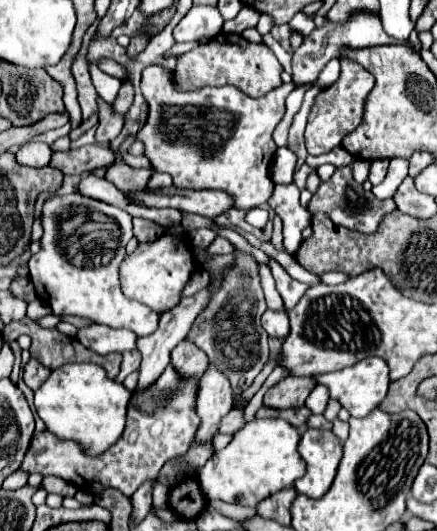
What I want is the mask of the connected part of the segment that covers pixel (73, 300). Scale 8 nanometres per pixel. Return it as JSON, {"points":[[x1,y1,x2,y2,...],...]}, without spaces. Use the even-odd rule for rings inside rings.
{"points":[[66,194,66,196,54,196,50,198,46,204,44,204,44,210,42,210,42,224,44,224,44,236,42,236,42,248,38,254,34,254,30,258,30,280,34,282,36,286,36,292,38,296,48,302,50,308,54,308,54,314,74,314,74,316,82,316,82,318,90,318,92,322,96,324,106,324,106,326,112,326,112,328,128,328,132,330,134,334,138,336,150,336,156,328,158,328,158,314,154,314,154,310,150,310,148,306,140,304,140,302,134,302,130,298,126,298,120,290,120,280,118,280,118,266,120,262,124,260,126,256,126,244,128,240,132,238,132,216,112,204,106,204,106,202,100,202,100,200,94,200,94,198,88,198,88,196,82,196,82,194],[78,206,84,206,88,210,96,210,96,212,102,212,106,214,108,218,112,218,118,226,120,226,120,236,108,236,108,242,104,242,104,236,102,236,102,244,98,242,98,248,100,248,100,256,96,258,90,258,86,260,82,266,76,266,72,264,66,256,64,256,64,250,60,248,60,222,62,222,62,214,64,212,70,212,72,208,78,208]]}

